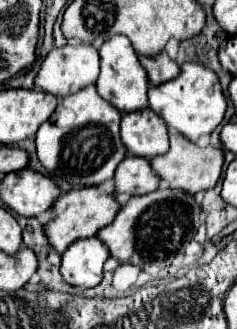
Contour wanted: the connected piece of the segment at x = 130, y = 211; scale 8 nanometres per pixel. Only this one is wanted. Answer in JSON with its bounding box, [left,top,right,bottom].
[96,189,200,267]

